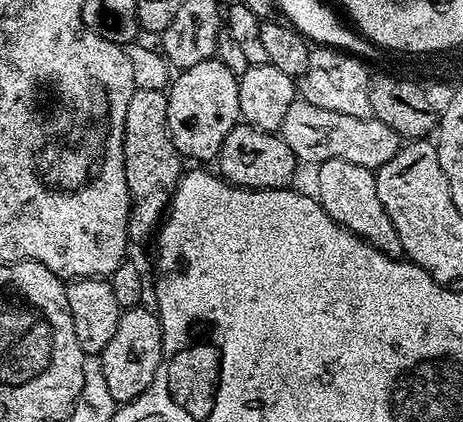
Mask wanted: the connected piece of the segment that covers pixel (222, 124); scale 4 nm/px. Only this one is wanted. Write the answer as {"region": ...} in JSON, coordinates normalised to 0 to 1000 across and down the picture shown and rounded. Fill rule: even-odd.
{"region":[[[471,140],[428,147],[428,156],[395,164],[361,211],[363,306],[380,358],[415,379],[464,382],[497,308],[521,282],[514,182],[497,175]]]}

